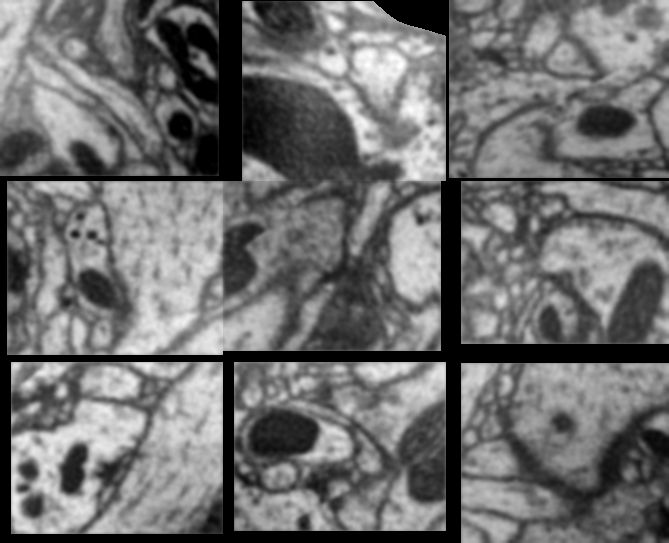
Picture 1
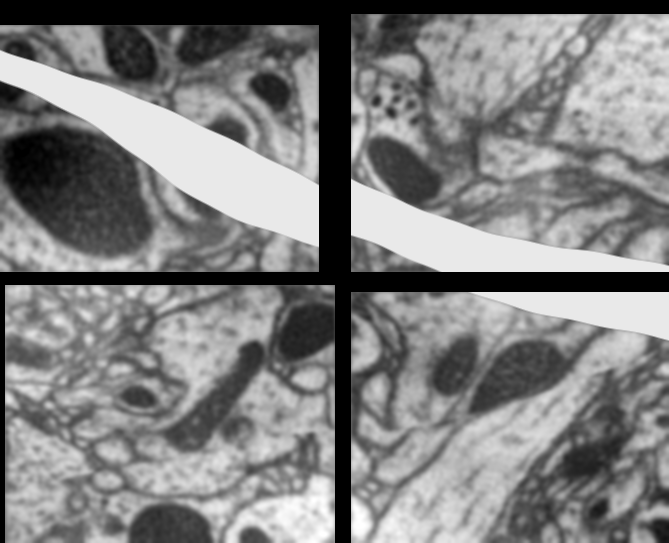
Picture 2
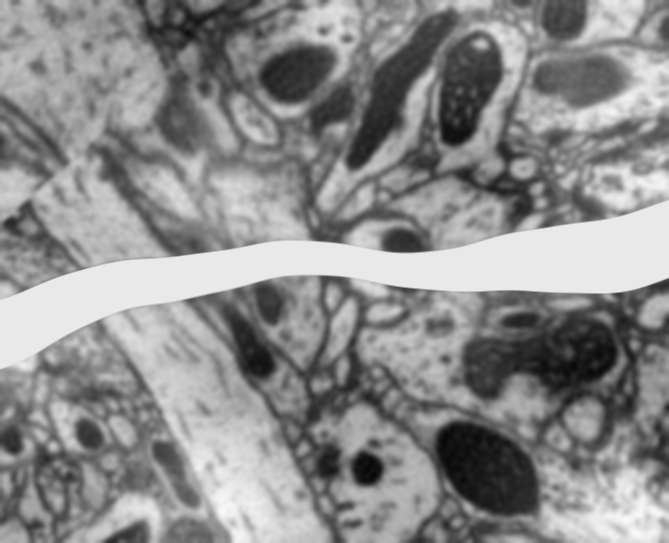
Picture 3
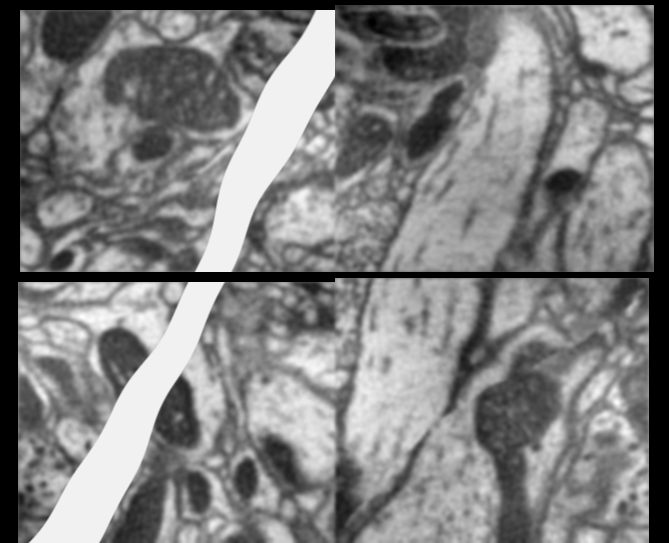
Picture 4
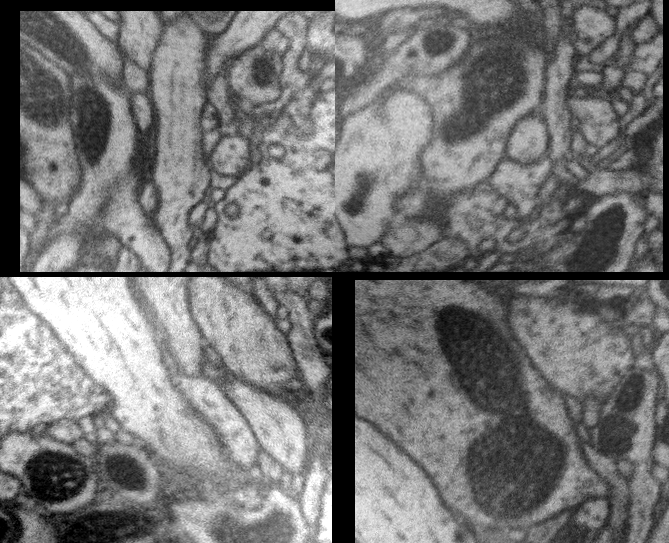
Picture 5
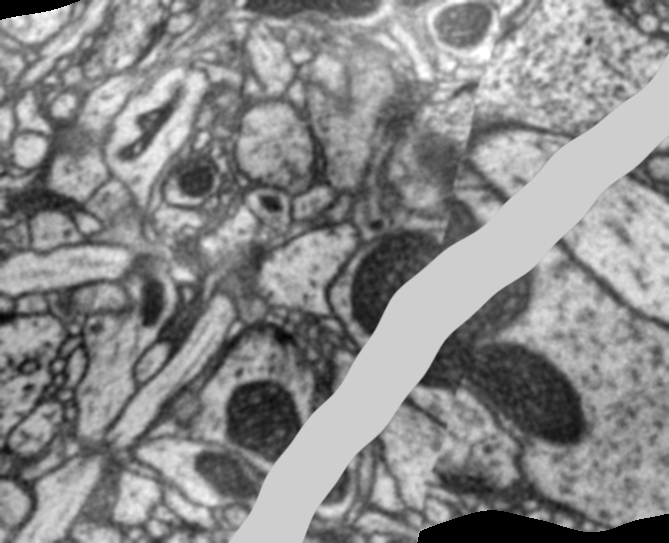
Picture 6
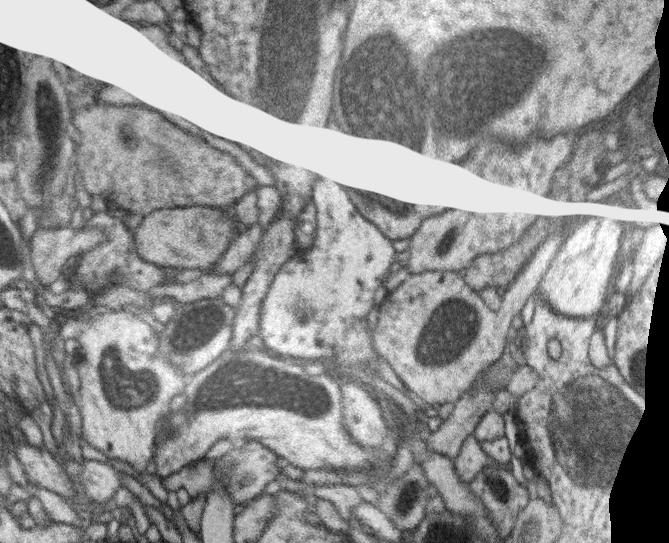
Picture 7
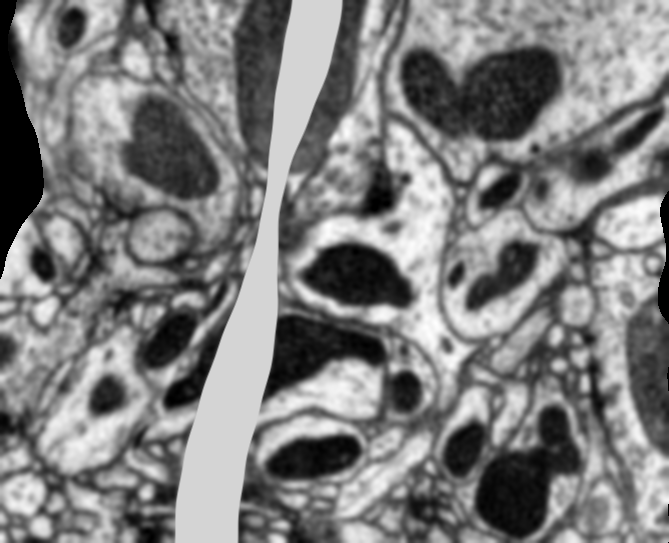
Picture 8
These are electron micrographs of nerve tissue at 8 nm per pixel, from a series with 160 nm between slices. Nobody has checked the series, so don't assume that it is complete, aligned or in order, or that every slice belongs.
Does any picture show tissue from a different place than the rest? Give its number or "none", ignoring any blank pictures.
none

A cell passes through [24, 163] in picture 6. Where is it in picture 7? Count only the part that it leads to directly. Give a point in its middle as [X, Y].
[100, 482]

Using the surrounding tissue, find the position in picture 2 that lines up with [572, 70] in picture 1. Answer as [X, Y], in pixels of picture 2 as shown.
[117, 476]

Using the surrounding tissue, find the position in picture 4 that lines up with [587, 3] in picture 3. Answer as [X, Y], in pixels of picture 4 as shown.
[318, 469]

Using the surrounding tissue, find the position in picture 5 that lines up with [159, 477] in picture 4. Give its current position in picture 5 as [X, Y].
[45, 27]

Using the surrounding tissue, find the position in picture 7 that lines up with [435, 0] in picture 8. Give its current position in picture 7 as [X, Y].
[377, 4]

